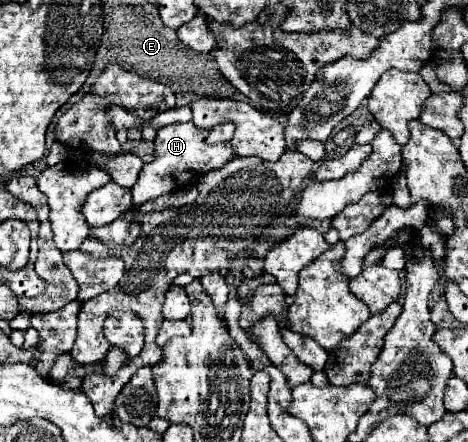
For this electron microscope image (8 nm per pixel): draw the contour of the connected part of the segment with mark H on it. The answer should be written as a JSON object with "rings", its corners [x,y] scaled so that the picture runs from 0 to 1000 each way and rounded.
{"rings":[[[412,276],[395,281],[361,281],[335,294],[331,308],[331,362],[314,371],[314,385],[297,389],[297,403],[284,421],[284,466],[301,466],[314,452],[340,448],[344,439],[357,439],[365,430],[382,425],[382,407],[391,389],[425,389],[438,394],[447,385],[459,385],[476,371],[485,371],[502,348],[494,339],[494,326],[459,326],[442,330],[434,321],[434,303],[442,294],[425,294]]]}

